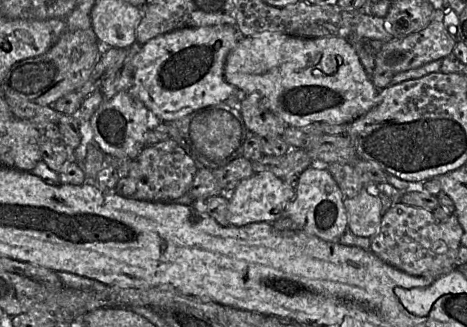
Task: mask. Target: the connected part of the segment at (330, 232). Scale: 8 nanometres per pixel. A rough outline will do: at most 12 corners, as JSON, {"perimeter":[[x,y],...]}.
{"perimeter":[[314,163],[299,174],[284,216],[338,242],[348,228],[344,197]]}

